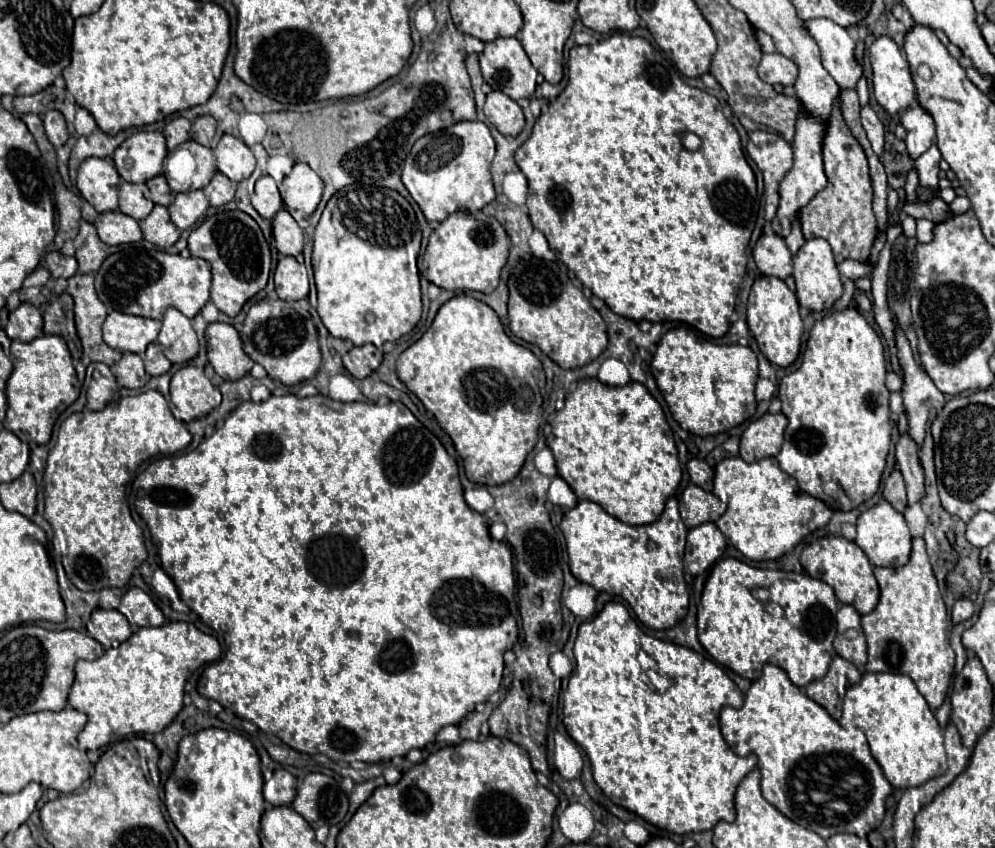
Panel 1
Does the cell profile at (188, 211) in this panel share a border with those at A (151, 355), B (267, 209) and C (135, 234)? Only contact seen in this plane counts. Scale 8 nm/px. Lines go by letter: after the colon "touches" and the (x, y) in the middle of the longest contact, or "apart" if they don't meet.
A: apart
B: apart
C: apart

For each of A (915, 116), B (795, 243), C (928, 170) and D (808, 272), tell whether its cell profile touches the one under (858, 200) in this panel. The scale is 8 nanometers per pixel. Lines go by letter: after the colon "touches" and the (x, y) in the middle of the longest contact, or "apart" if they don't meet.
A: apart
B: touches (801, 230)
C: apart
D: touches (828, 243)

